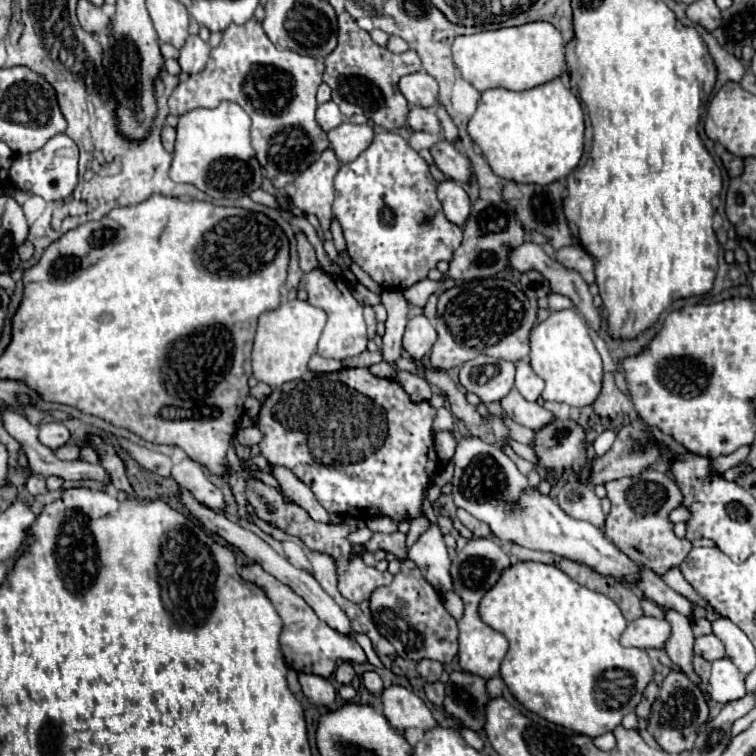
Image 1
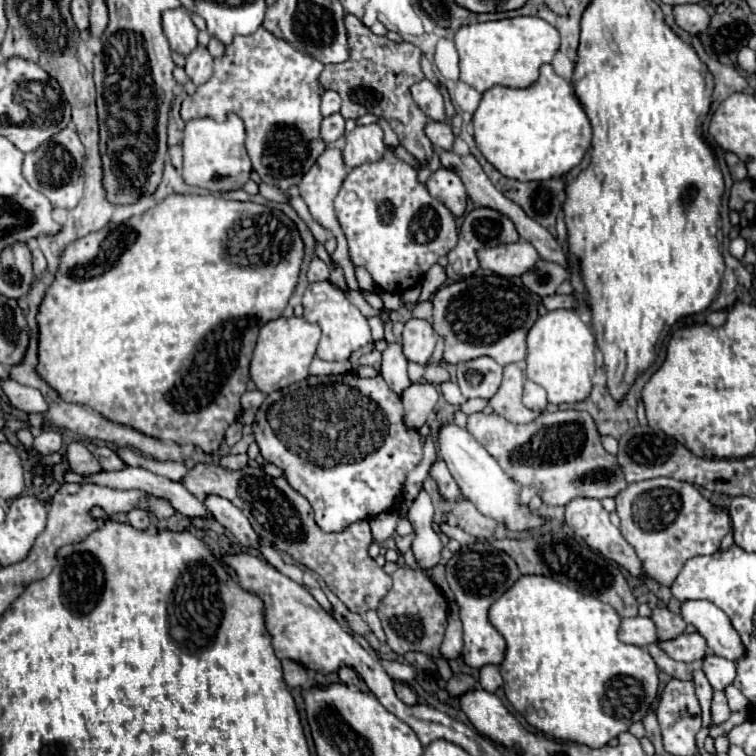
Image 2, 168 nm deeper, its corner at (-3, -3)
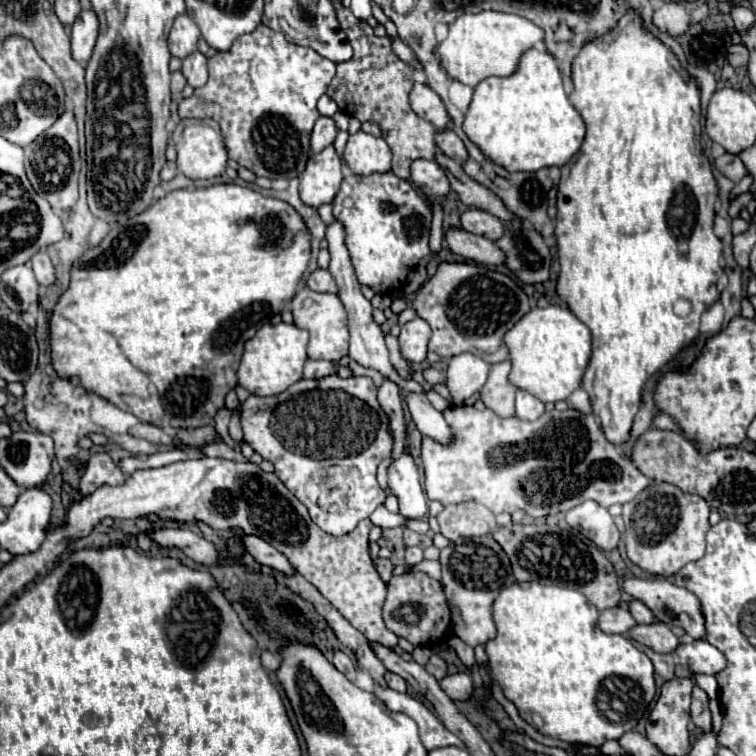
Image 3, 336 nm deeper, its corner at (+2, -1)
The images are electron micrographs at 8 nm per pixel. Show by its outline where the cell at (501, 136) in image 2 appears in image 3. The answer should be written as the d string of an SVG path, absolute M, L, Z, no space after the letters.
M530 48L512 76L490 76L474 88L474 98L464 118L464 132L486 158L504 170L536 172L570 162L584 140L584 120L562 88L556 58Z

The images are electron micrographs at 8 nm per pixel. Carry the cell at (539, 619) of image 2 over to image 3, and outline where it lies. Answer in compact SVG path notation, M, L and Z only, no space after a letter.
M514 582L494 600L492 616L498 628L496 638L486 644L492 676L530 726L546 736L594 748L600 748L606 740L618 740L624 732L636 728L656 694L654 666L630 638L604 634L598 628L598 608L594 608L586 596L570 588Z

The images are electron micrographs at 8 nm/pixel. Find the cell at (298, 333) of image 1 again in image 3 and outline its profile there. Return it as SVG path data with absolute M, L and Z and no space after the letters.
M266 324L262 326L254 338L246 342L246 352L242 356L240 368L238 368L238 380L240 384L256 396L272 396L284 392L290 384L298 382L302 378L302 368L306 362L306 346L308 346L308 332L302 328L296 328L294 324Z

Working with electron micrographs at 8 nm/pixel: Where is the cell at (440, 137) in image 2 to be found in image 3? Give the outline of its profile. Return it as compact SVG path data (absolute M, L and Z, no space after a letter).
M442 130L442 132L436 132L436 146L450 158L456 158L456 160L466 160L466 148L462 144L462 140L452 132L452 130Z

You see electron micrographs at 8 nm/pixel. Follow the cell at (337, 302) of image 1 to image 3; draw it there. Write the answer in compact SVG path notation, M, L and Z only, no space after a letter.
M304 286L302 290L296 292L292 300L292 314L294 314L294 326L310 332L308 358L338 362L342 356L348 354L346 348L348 348L350 332L346 332L346 308L342 308L338 294L314 292L308 286Z

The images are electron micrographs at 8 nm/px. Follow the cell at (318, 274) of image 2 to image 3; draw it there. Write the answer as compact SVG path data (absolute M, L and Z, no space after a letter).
M316 268L308 278L306 278L306 284L316 290L316 292L338 292L338 286L334 284L334 278L330 276L328 270L324 268Z

